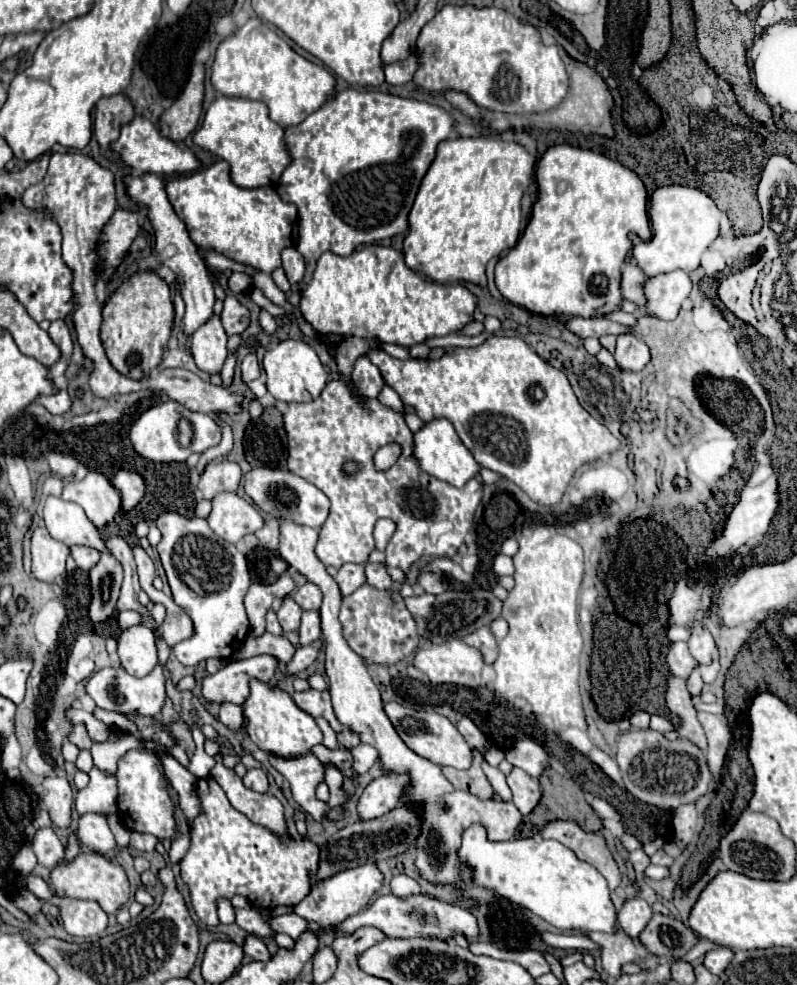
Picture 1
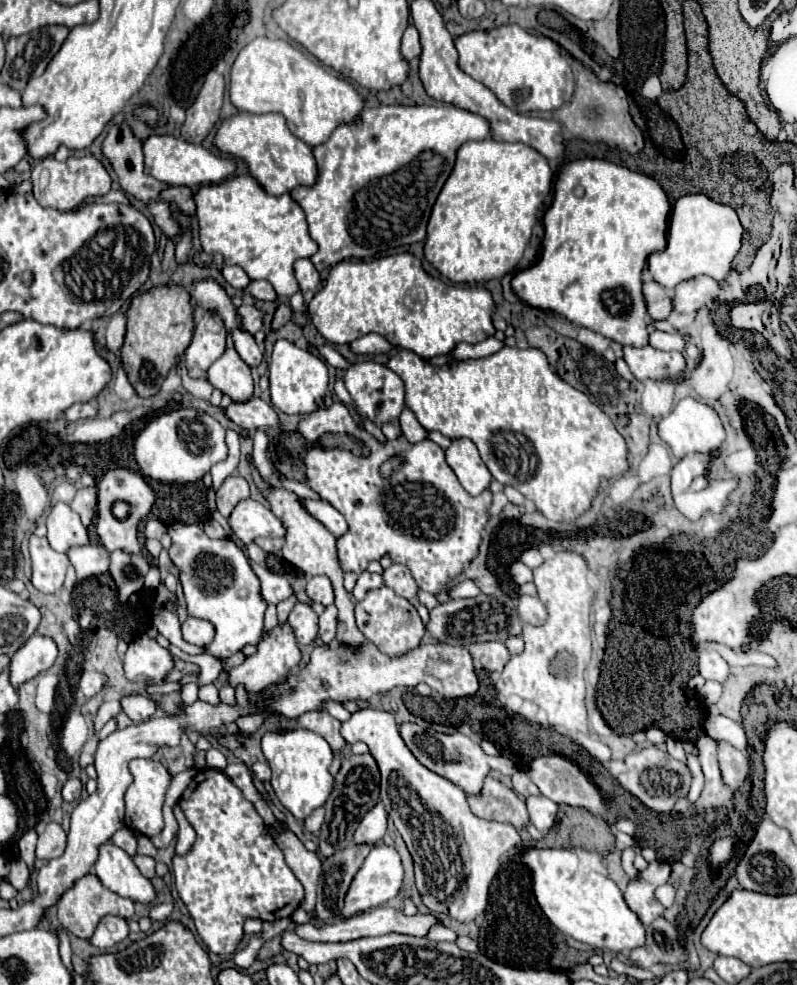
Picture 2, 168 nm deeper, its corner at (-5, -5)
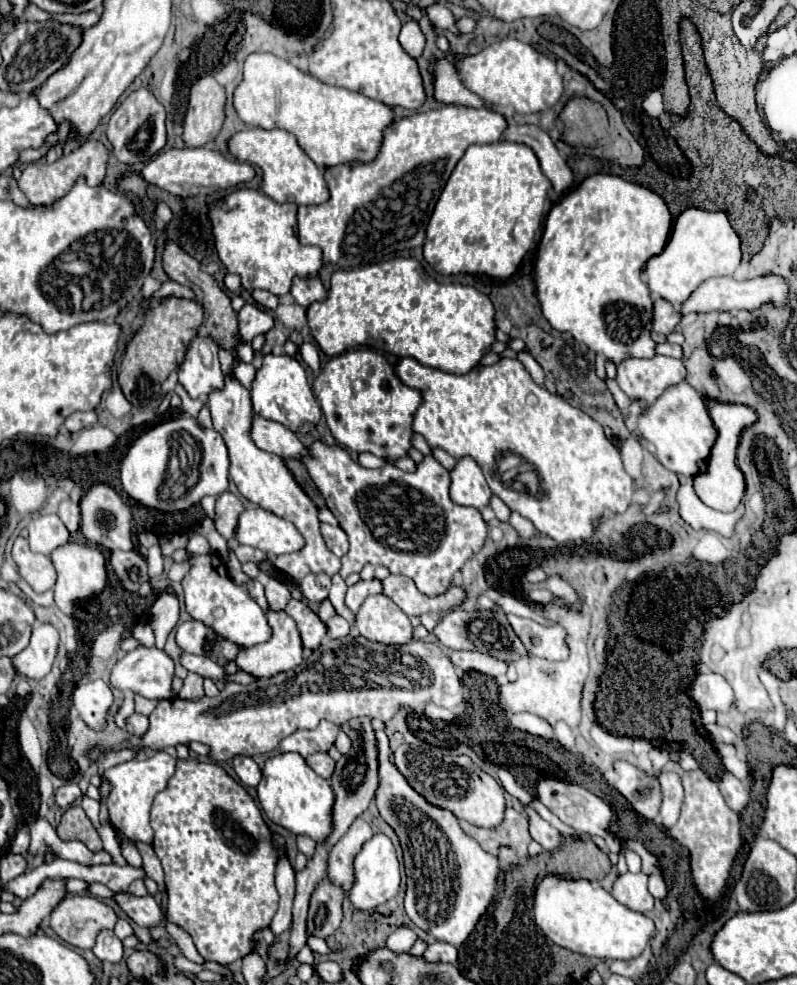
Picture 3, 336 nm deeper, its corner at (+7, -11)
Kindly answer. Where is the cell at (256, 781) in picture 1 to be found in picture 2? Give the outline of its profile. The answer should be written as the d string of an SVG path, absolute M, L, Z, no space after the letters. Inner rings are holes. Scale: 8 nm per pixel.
M255 762L255 764L251 766L251 772L253 772L253 776L255 776L259 782L265 782L265 780L271 778L271 768L269 768L269 764L265 764L265 762Z

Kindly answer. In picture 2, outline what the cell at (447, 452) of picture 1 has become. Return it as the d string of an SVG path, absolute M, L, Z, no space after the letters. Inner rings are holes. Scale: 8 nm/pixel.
M467 438L453 440L453 444L445 450L445 456L447 456L447 464L455 470L461 486L471 496L477 496L485 488L489 488L493 476L487 470L485 462L477 452L477 446L471 440Z

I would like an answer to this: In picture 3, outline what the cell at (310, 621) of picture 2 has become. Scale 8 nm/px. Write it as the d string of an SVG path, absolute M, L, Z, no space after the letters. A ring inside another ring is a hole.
M289 600L285 612L295 620L303 648L317 648L325 636L325 624L301 600Z

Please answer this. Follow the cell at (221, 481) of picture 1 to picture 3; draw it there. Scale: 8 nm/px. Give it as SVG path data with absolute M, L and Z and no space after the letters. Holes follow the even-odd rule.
M223 492L215 502L215 528L225 538L231 540L237 524L237 516L245 510L241 500L233 492Z

